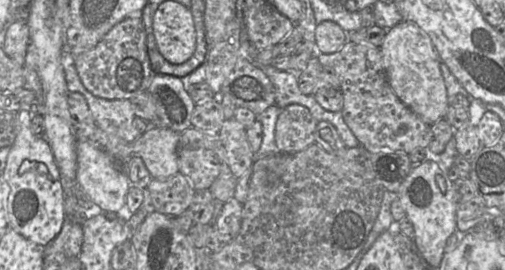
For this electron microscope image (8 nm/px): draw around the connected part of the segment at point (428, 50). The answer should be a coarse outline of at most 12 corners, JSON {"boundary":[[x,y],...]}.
{"boundary":[[402,20],[380,51],[388,84],[428,126],[449,101],[427,33]]}

